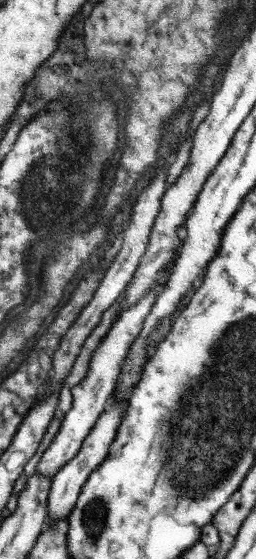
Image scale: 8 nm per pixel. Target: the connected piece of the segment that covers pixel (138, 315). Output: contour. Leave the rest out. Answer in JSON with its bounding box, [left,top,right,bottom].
[35,252,178,481]

